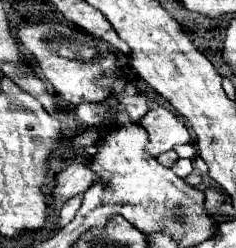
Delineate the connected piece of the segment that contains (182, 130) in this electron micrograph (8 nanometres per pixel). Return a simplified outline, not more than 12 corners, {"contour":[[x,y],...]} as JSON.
{"contour":[[162,105],[140,125],[150,135],[154,157],[190,143],[182,117]]}

